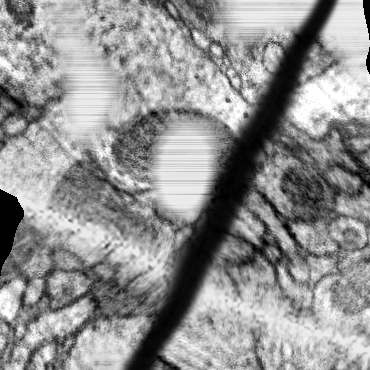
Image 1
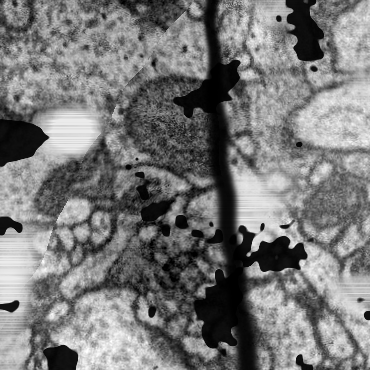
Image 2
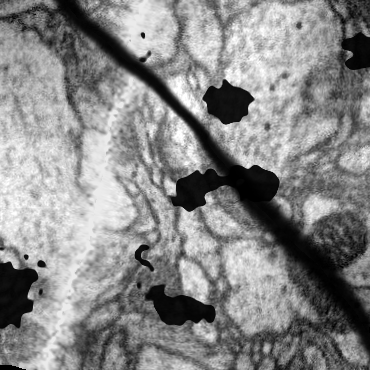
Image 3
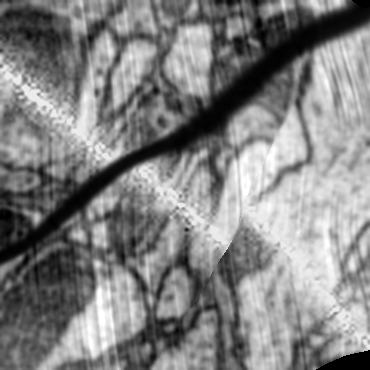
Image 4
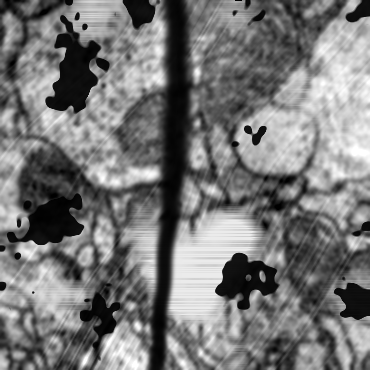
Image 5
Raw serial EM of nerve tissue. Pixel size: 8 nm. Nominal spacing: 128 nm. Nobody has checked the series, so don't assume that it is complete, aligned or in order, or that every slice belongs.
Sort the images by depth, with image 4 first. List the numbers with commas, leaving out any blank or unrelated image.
4, 3, 5, 2, 1

